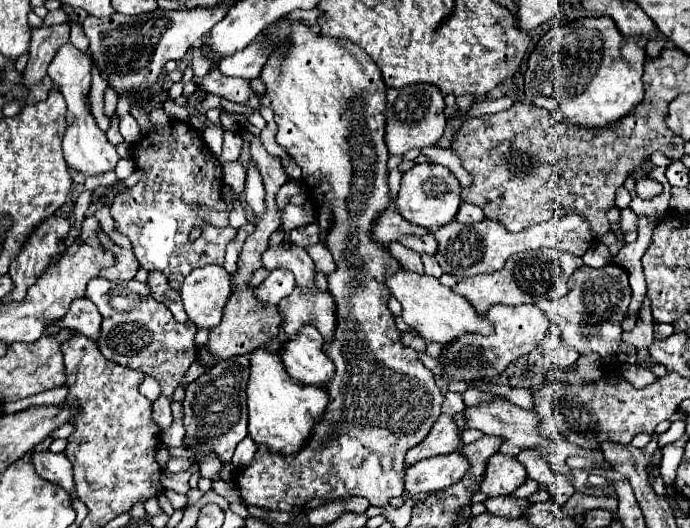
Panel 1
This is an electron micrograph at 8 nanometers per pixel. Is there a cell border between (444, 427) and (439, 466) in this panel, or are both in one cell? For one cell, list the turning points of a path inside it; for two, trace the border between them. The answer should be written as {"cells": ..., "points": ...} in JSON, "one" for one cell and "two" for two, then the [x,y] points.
{"cells":"two","points":[[406,466],[414,465],[415,463],[417,463],[417,461],[422,461],[428,459],[429,457],[449,455],[449,453],[457,452],[459,449]]}

